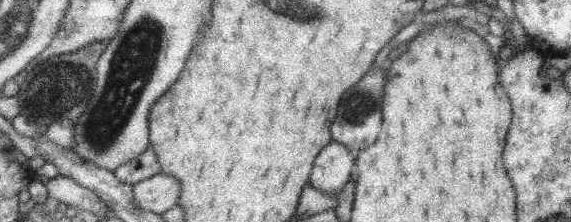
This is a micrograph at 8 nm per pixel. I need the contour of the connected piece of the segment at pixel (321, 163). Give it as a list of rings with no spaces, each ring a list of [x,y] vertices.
[[[332,140],[313,162],[310,185],[330,196],[339,195],[352,177],[355,159],[354,152]]]

